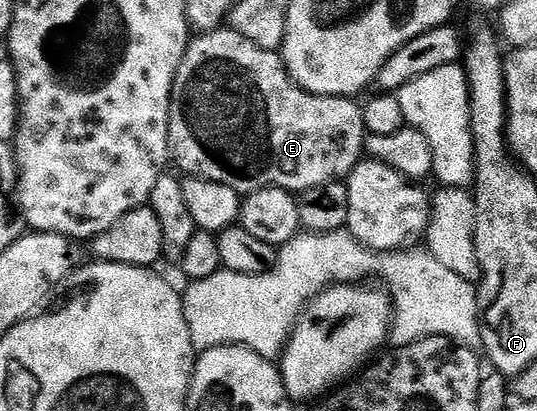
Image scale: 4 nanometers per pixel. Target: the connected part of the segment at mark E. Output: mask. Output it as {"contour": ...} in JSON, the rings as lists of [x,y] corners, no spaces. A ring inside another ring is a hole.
{"contour":[[[222,28],[198,33],[190,41],[187,52],[179,64],[179,72],[173,85],[173,103],[169,117],[169,149],[172,161],[175,166],[177,162],[178,168],[176,167],[176,169],[182,175],[191,178],[206,178],[212,182],[227,184],[227,188],[235,188],[235,192],[242,196],[254,194],[263,188],[279,188],[289,191],[294,196],[302,196],[308,190],[319,189],[320,186],[329,185],[332,182],[344,183],[348,179],[349,173],[363,160],[366,137],[365,112],[360,101],[357,103],[357,100],[352,97],[319,96],[302,90],[289,74],[289,70],[285,66],[285,59],[278,51],[259,48],[259,44],[251,44],[251,40],[247,40],[247,36],[239,36],[239,32],[234,30]]]}

